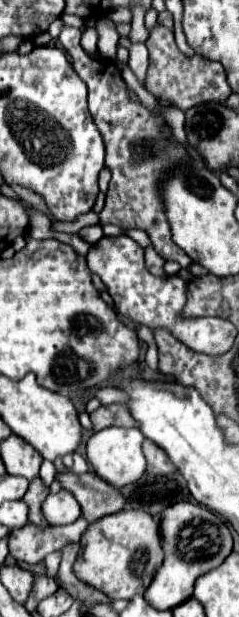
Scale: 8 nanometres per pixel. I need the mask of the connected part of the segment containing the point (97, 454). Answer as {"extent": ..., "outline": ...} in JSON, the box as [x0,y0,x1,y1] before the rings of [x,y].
{"extent":[86,428,146,488],"outline":[[[104,428],[92,434],[90,440],[86,442],[86,456],[100,478],[104,478],[108,484],[116,488],[122,488],[126,484],[136,482],[146,472],[142,442],[144,436],[138,428]]]}

